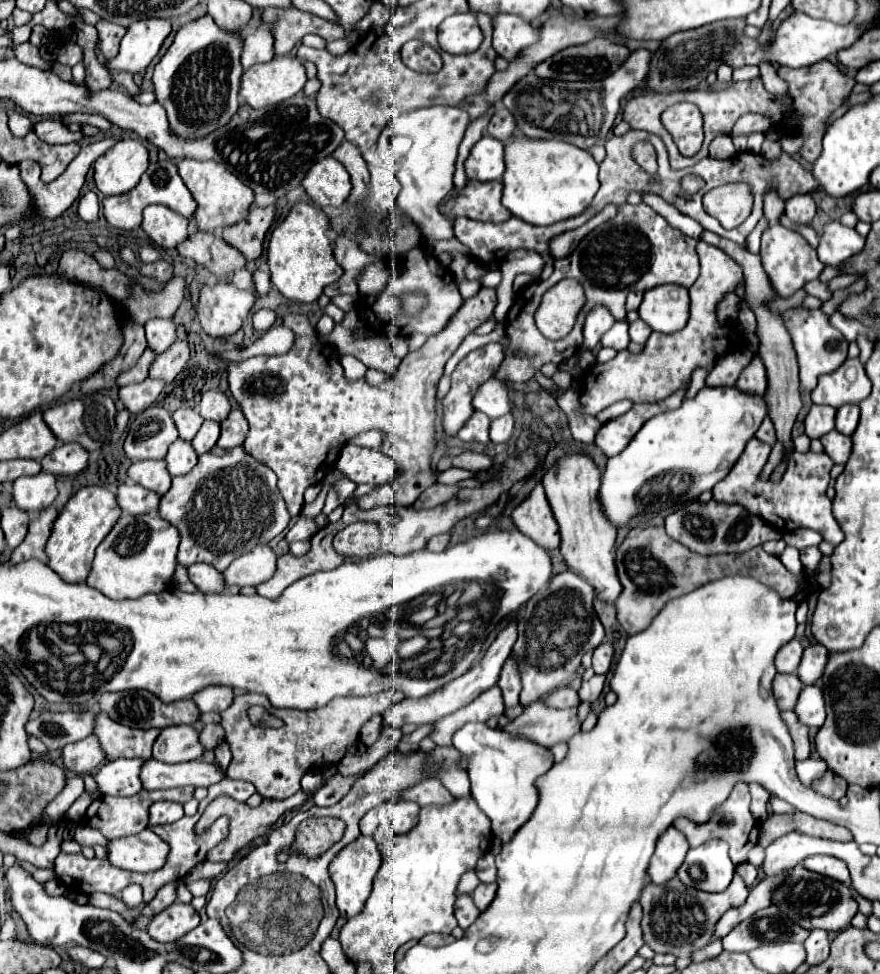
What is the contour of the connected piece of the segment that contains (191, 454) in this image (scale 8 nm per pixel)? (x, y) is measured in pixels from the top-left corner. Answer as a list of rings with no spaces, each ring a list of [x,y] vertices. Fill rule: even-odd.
[[[176,439],[166,455],[166,463],[168,463],[168,471],[172,477],[176,475],[184,475],[188,473],[198,461],[198,455],[194,451],[194,447],[190,447],[188,441],[184,439]]]

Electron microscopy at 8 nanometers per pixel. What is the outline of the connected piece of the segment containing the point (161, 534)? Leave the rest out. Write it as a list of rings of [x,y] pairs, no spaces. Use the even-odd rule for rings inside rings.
[[[122,515],[114,529],[96,549],[92,571],[86,583],[108,599],[140,599],[146,593],[160,593],[172,583],[180,533],[168,521],[150,515]]]

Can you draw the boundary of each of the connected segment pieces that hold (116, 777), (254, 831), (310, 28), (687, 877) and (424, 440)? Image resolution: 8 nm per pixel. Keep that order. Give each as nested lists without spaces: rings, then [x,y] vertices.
[[[116,759],[112,763],[104,763],[100,771],[94,775],[102,795],[118,795],[130,797],[142,789],[140,769],[146,759]]]
[[[300,789],[296,795],[292,795],[292,797],[284,799],[284,801],[264,799],[262,805],[256,807],[256,809],[248,807],[246,803],[238,803],[238,801],[235,801],[226,795],[217,797],[206,808],[220,809],[220,813],[230,817],[230,833],[228,833],[228,837],[226,837],[224,841],[220,841],[212,851],[208,851],[208,861],[214,861],[214,863],[218,863],[218,861],[226,861],[226,863],[228,863],[230,859],[234,859],[234,855],[236,855],[240,849],[244,849],[246,845],[250,845],[254,839],[266,835],[266,833],[272,829],[272,825],[274,825],[274,823],[276,823],[288,809],[296,809],[296,807],[300,807],[308,797],[310,797],[310,793],[306,793],[306,791]]]
[[[296,7],[282,9],[282,11],[264,11],[262,19],[276,21],[276,25],[274,25],[276,55],[288,55],[308,33],[320,35],[324,41],[334,41],[334,39],[346,37],[346,31],[340,25],[328,23],[328,21],[324,21],[312,13],[300,11]]]
[[[712,839],[696,849],[690,849],[676,875],[684,885],[700,891],[718,893],[728,889],[734,877],[734,863],[728,857],[728,843]]]
[[[482,287],[474,297],[466,299],[462,303],[460,311],[456,311],[456,315],[448,321],[448,325],[440,333],[428,337],[428,341],[418,351],[408,353],[402,359],[396,375],[388,377],[380,385],[370,385],[366,379],[348,381],[344,377],[344,369],[340,365],[338,349],[332,343],[320,341],[316,329],[308,323],[308,317],[296,315],[296,313],[286,313],[282,317],[282,325],[288,327],[290,331],[294,331],[294,335],[296,335],[294,345],[288,353],[258,355],[258,357],[250,357],[242,363],[228,363],[226,365],[230,393],[234,395],[244,417],[250,423],[250,431],[248,431],[242,447],[250,457],[254,457],[258,463],[264,463],[266,467],[270,467],[276,473],[280,495],[286,501],[286,507],[288,507],[292,517],[298,517],[298,513],[304,505],[304,491],[312,483],[320,483],[320,479],[324,479],[334,469],[334,463],[340,455],[340,449],[352,437],[356,437],[362,431],[370,431],[370,429],[380,429],[384,433],[380,451],[396,461],[402,475],[396,481],[388,483],[388,487],[374,489],[372,501],[370,501],[370,493],[364,495],[358,501],[360,509],[370,509],[374,505],[412,505],[424,489],[438,483],[438,471],[432,469],[432,453],[436,449],[434,419],[436,419],[438,381],[444,373],[446,361],[458,349],[462,339],[468,333],[472,333],[478,325],[486,323],[492,317],[494,307],[496,307],[496,291],[488,291]]]

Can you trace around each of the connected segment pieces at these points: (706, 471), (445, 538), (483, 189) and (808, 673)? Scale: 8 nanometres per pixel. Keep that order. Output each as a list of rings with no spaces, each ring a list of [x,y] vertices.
[[[702,387],[692,399],[684,399],[678,409],[652,417],[622,453],[608,459],[600,485],[600,503],[604,513],[612,523],[624,525],[638,513],[676,509],[680,503],[696,499],[702,491],[710,491],[728,475],[766,415],[768,407],[760,395],[744,393],[738,387]]]
[[[444,533],[444,535],[438,535],[438,537],[432,537],[428,541],[428,549],[430,551],[444,551],[450,543],[450,533]]]
[[[468,181],[460,195],[450,197],[440,205],[440,213],[448,219],[468,217],[476,221],[502,223],[510,219],[510,211],[502,207],[502,183],[500,181]]]
[[[812,643],[804,649],[796,675],[804,685],[816,683],[824,673],[824,663],[828,663],[828,651],[820,643]]]

